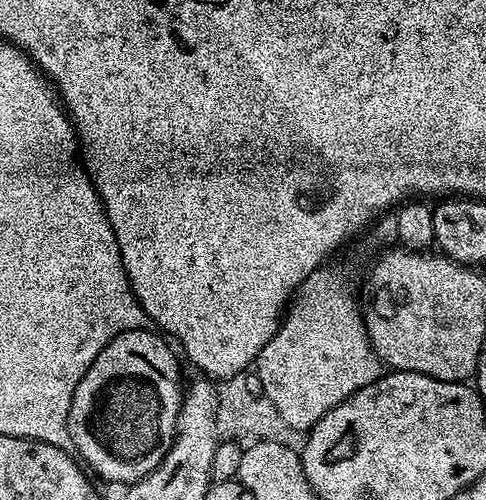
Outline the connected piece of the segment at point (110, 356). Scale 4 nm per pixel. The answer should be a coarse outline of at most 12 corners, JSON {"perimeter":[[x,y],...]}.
{"perimeter":[[122,332],[74,388],[71,449],[142,480],[176,438],[177,351]]}

